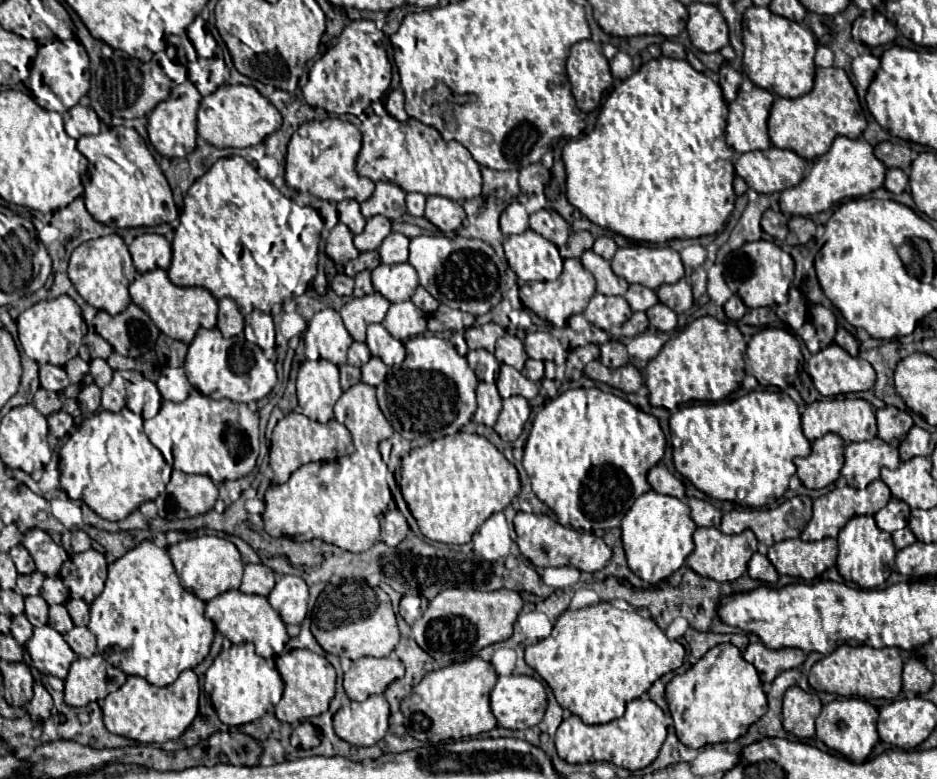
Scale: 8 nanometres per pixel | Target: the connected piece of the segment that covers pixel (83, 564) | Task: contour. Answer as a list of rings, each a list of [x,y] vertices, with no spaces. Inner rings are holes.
[[[97,550],[71,554],[61,568],[61,580],[69,590],[69,596],[79,596],[87,604],[91,604],[103,592],[105,578],[107,562]]]

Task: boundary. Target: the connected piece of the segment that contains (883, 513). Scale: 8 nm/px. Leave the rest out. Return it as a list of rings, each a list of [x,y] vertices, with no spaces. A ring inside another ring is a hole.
[[[891,498],[889,504],[875,514],[877,526],[889,534],[905,528],[907,520],[909,520],[909,506],[897,498]]]

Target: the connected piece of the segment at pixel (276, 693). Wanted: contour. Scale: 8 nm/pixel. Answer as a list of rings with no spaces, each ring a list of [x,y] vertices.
[[[237,644],[221,650],[211,668],[205,673],[204,691],[211,696],[217,716],[227,726],[241,726],[261,718],[269,706],[275,706],[283,694],[283,680],[279,672],[255,654],[253,644]]]

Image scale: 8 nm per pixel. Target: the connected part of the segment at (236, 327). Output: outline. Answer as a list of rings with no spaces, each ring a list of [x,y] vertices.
[[[231,298],[219,300],[219,314],[217,314],[217,328],[225,338],[233,338],[243,332],[243,314],[239,312],[237,304]]]

